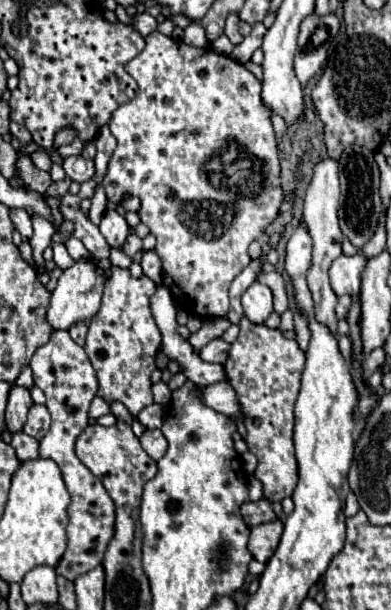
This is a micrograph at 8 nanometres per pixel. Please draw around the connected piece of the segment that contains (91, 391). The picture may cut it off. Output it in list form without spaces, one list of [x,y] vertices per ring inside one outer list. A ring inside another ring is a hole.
[[[60,329],[52,331],[48,343],[34,351],[30,369],[34,373],[34,385],[44,391],[46,407],[52,415],[50,431],[40,441],[40,457],[54,459],[58,463],[72,497],[72,507],[68,507],[68,547],[56,565],[56,573],[74,581],[78,575],[102,563],[104,551],[114,535],[114,501],[102,481],[92,475],[92,471],[74,453],[74,441],[88,425],[88,407],[98,393],[98,377],[84,347],[74,343],[68,331]]]

